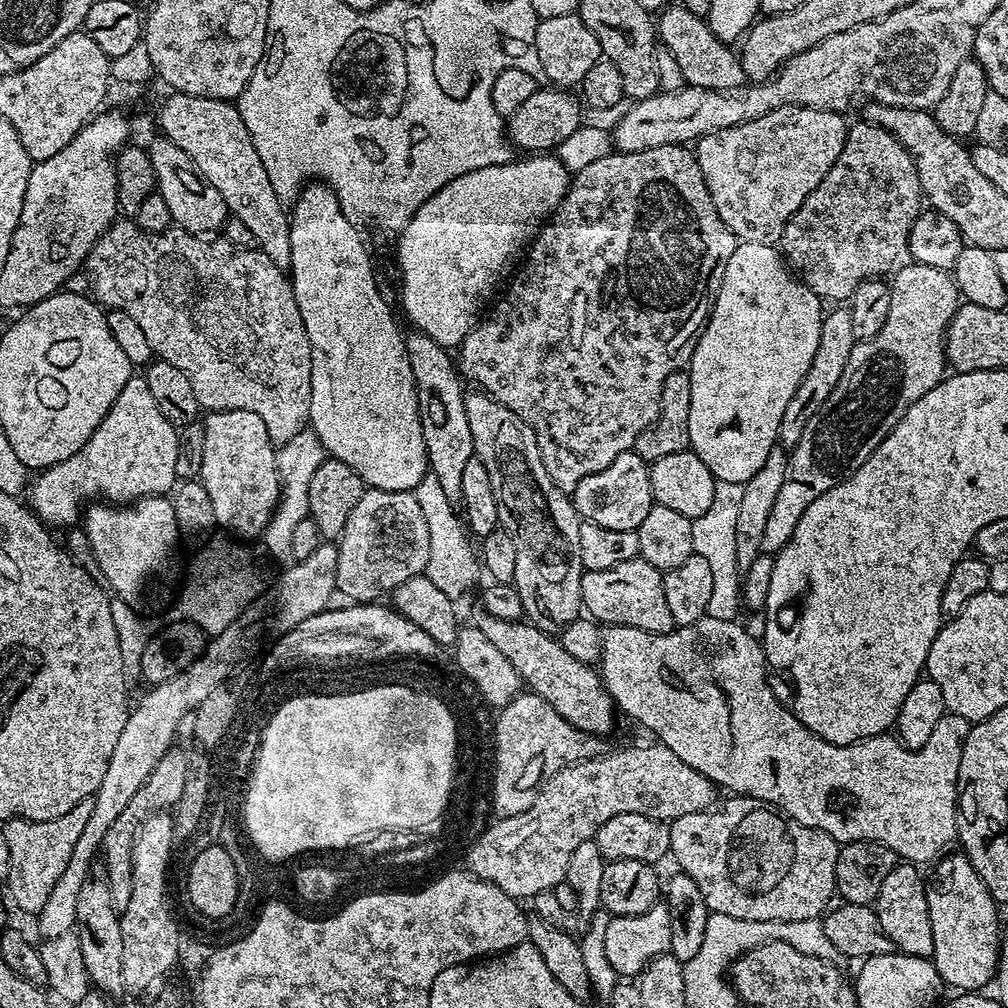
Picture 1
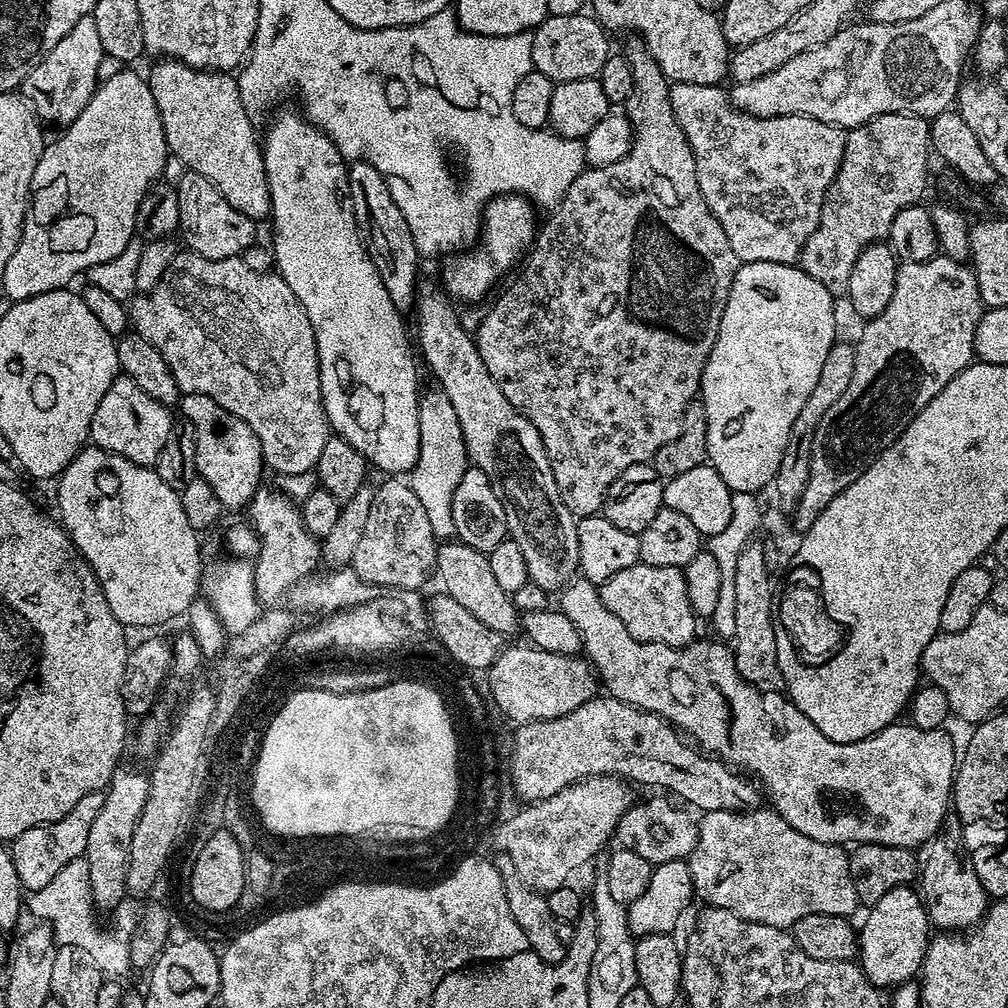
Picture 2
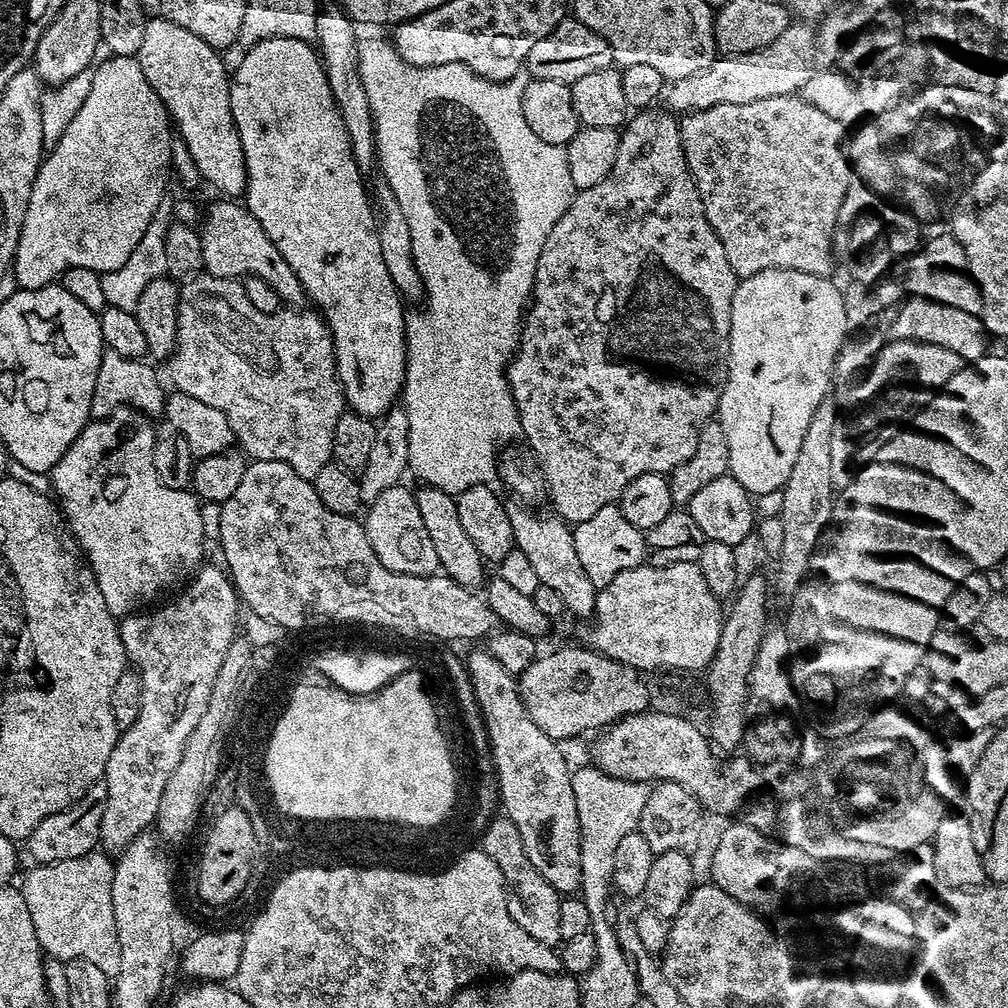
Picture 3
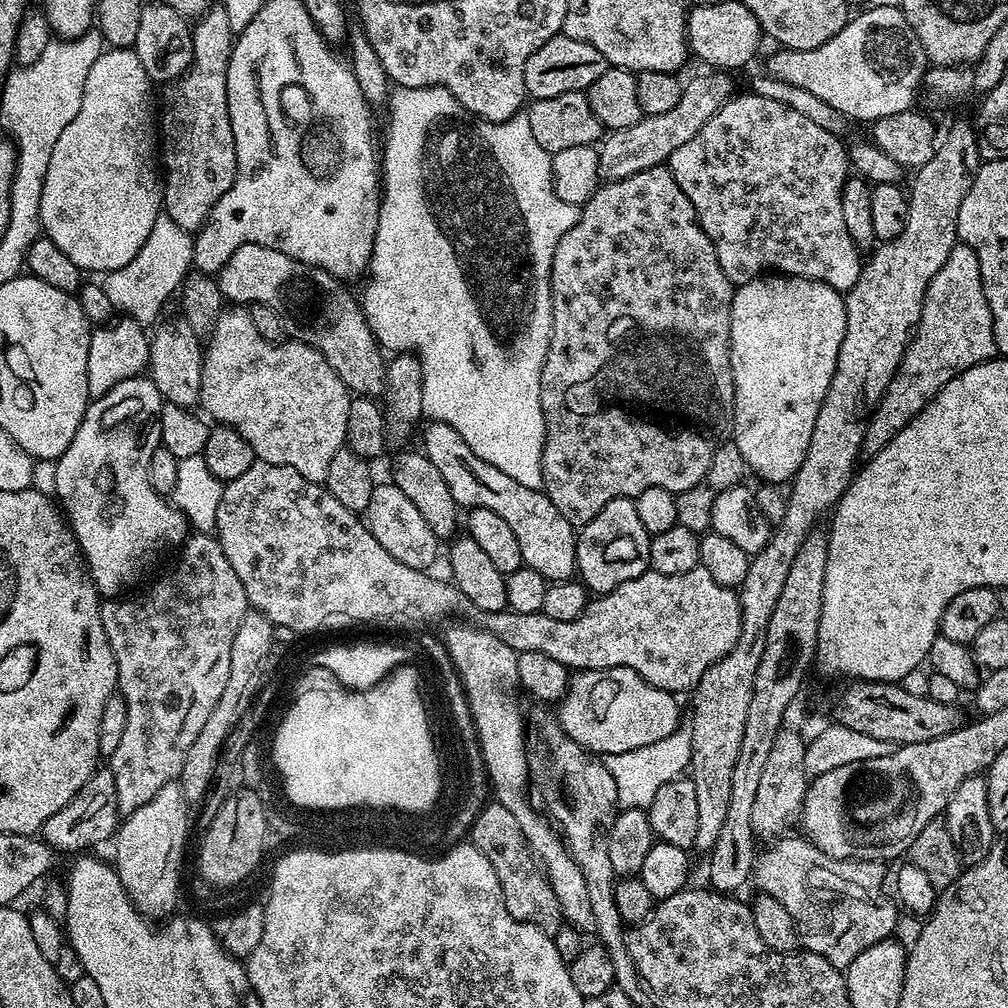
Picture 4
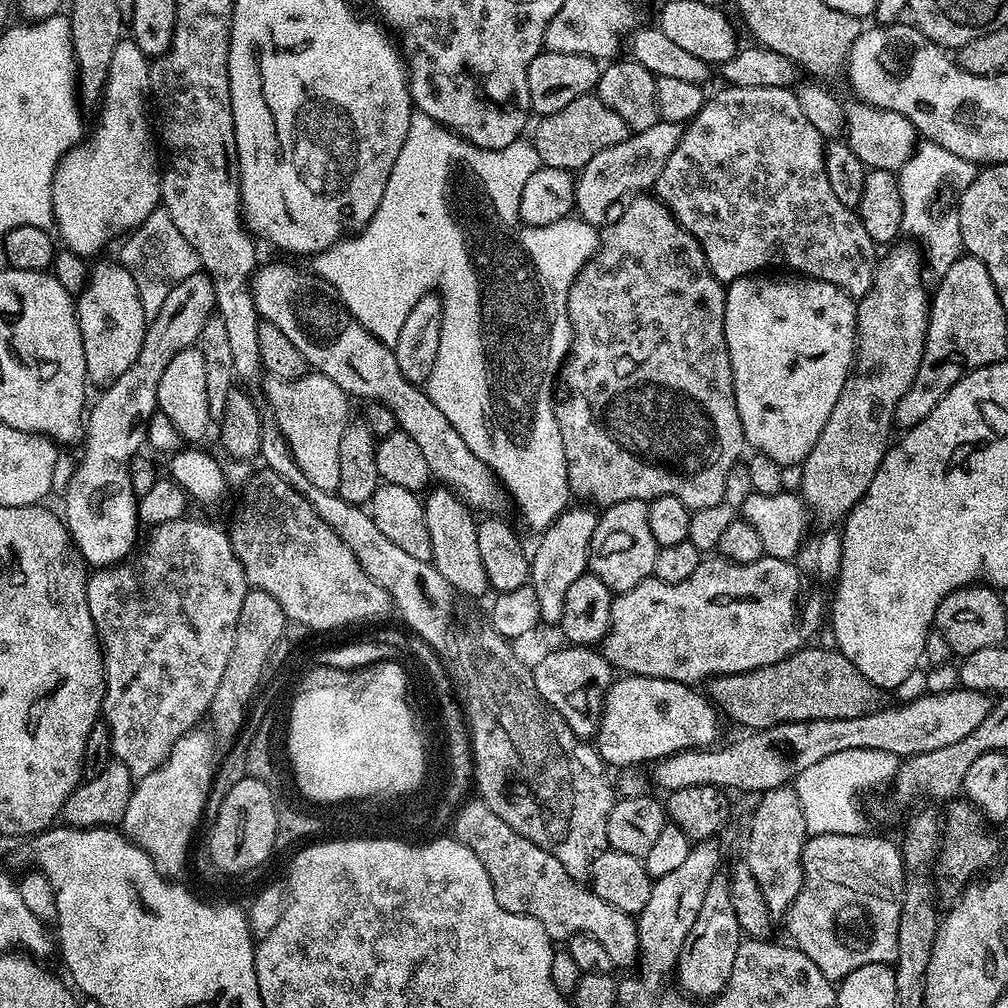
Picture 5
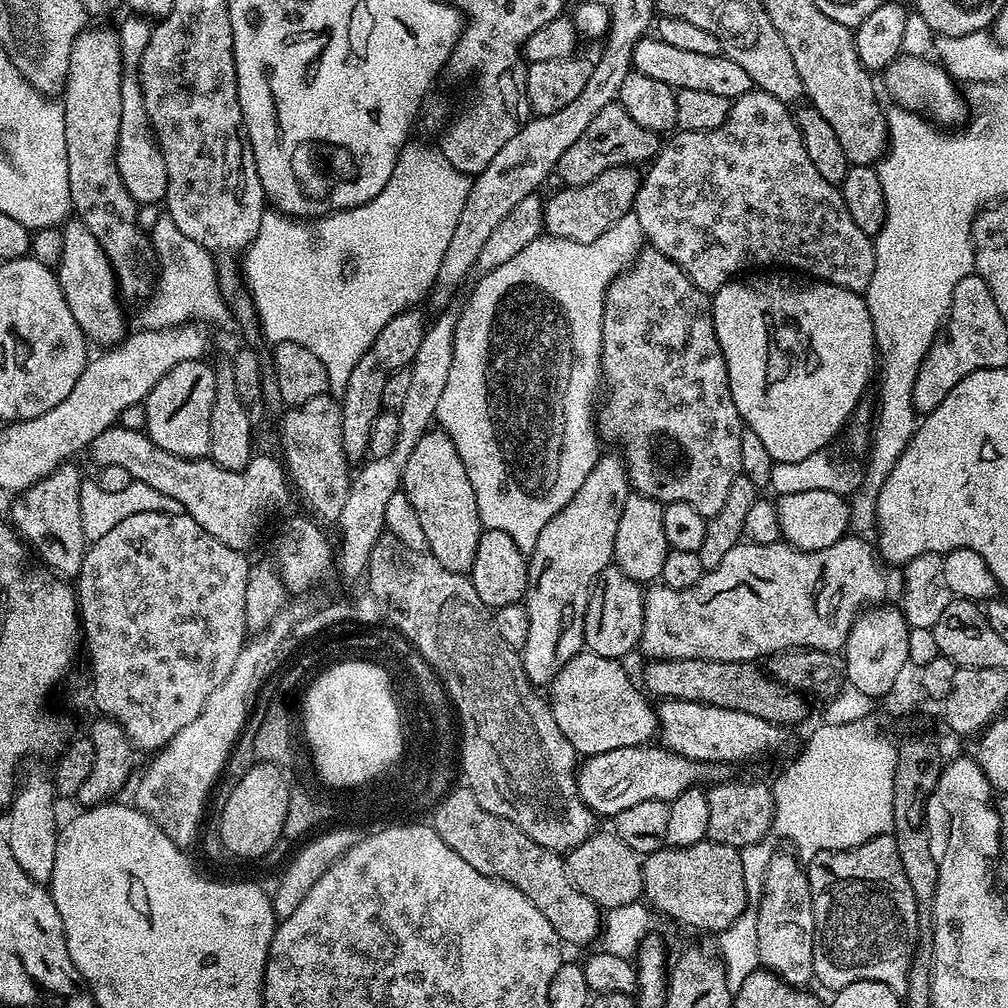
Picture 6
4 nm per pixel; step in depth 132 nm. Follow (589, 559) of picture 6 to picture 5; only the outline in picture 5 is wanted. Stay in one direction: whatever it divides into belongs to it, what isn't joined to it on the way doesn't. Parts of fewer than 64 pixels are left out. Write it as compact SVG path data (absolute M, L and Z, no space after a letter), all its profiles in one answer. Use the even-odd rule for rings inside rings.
M569 506L553 520L552 524L539 533L540 541L536 544L536 553L530 556L530 583L534 594L538 594L538 606L540 618L545 625L559 625L562 618L562 602L566 602L566 590L570 590L571 583L575 582L582 573L588 571L588 551L590 550L590 538L594 538L597 513L588 506Z

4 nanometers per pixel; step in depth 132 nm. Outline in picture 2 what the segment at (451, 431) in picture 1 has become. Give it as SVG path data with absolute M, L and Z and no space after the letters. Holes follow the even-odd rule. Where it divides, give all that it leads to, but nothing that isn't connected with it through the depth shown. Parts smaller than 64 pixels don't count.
M365 160L351 161L347 170L348 197L352 203L360 239L370 254L370 262L374 262L378 278L382 278L382 286L386 286L390 302L394 302L394 306L402 314L411 313L416 306L416 285L422 276L422 257L414 246L414 234L410 234L410 226L406 226L406 218L402 218L402 210L398 210L394 198L390 198L390 186L386 186L383 174L374 170L374 166L370 166Z

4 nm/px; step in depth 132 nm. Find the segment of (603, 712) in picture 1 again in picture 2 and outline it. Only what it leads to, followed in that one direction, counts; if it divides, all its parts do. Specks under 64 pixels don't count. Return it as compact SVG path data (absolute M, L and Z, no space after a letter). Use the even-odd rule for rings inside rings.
M453 538L441 543L436 549L436 572L439 587L447 592L454 602L459 602L465 610L470 610L478 622L483 622L485 626L490 626L490 630L501 634L509 634L521 627L522 616L517 612L511 595L502 590L502 585L494 578L494 573L490 570L490 562L487 555L470 546L460 543Z

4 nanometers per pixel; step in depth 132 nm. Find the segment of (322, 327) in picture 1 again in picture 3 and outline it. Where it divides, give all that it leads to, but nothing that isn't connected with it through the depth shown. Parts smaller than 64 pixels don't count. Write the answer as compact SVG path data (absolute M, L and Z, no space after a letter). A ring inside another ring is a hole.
M270 38L269 40L260 40L254 47L247 49L243 55L236 72L234 68L230 76L230 110L234 114L236 129L242 138L242 154L246 154L246 178L248 179L246 207L250 214L254 214L254 218L258 218L258 222L262 226L262 230L266 230L270 242L274 242L274 246L278 246L278 254L282 254L282 258L286 258L290 270L294 270L294 274L298 274L298 282L302 282L305 297L316 303L315 311L328 325L328 333L332 335L332 345L336 355L336 376L340 379L345 405L351 411L358 413L359 416L379 418L394 407L401 399L404 390L404 371L408 361L408 347L404 337L404 321L406 319L404 307L406 304L399 290L394 286L390 274L386 271L386 262L382 262L382 246L378 242L374 204L370 199L365 177L358 170L352 157L350 138L346 134L346 126L336 108L334 94L330 90L330 82L324 73L319 51L306 40Z

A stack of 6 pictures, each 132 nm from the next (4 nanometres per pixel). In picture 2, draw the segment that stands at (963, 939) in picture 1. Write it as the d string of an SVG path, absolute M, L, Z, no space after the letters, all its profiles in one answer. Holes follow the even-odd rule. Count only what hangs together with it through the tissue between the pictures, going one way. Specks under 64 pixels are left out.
M944 834L937 835L927 845L928 857L925 860L923 857L922 867L918 872L918 891L928 912L931 927L936 930L973 928L984 917L990 903L988 892L982 882L978 882L978 874L974 874L961 845L957 841L956 844L947 840Z

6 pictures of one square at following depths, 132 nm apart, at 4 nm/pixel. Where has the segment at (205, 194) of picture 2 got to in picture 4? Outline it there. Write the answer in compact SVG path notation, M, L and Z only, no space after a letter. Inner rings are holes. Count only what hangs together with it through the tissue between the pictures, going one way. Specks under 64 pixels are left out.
M243 244L241 248L234 250L234 254L230 254L230 258L220 268L218 283L220 295L233 305L270 306L270 310L274 310L280 321L284 323L285 333L291 339L298 340L301 344L308 344L316 352L320 352L322 358L326 358L326 362L330 362L334 374L338 374L338 378L342 378L349 393L358 396L383 393L386 356L380 345L377 344L376 336L372 333L372 328L364 317L361 301L355 295L354 297L348 296L347 290L344 289L347 287L326 270L309 268L307 264L298 262L273 248L257 244Z

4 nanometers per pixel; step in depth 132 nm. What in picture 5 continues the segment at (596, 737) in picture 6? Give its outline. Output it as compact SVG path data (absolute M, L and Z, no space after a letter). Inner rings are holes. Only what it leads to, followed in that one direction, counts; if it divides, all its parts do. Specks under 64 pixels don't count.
M563 646L548 652L537 664L531 665L534 686L538 694L555 712L561 716L571 728L574 734L581 738L592 738L599 733L600 715L604 712L604 695L614 679L614 669L595 647L592 646Z

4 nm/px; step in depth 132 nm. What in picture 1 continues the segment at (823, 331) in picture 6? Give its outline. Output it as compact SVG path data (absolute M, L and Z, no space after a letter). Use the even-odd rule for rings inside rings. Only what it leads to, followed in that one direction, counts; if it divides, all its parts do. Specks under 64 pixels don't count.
M762 242L737 243L722 274L720 289L707 324L694 341L692 358L686 365L690 378L690 448L722 482L744 484L766 462L770 450L777 447L782 414L802 382L814 350L822 319L820 297L790 271L783 255L773 245Z

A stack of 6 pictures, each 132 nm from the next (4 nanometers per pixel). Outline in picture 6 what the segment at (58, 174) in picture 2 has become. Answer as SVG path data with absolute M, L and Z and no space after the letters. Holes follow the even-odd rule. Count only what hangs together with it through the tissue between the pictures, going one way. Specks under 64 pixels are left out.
M128 14L118 24L120 37L120 57L124 63L125 78L122 82L122 126L120 127L120 145L116 151L116 165L124 179L126 190L135 198L137 205L161 203L166 194L166 162L160 153L160 145L156 143L156 133L152 131L152 123L146 114L146 102L142 98L142 86L137 73L140 71L142 54L146 50L146 42L150 42L153 25L145 17Z

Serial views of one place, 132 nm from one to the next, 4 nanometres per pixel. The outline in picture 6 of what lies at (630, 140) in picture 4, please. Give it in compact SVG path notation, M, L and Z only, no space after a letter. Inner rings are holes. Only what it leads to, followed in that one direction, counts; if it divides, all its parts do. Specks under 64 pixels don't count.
M625 166L603 172L594 182L586 182L586 186L561 187L561 192L547 197L544 205L544 232L549 236L583 244L594 242L594 238L602 238L602 234L606 234L606 230L610 230L618 218L633 211L641 179L641 173L635 167Z

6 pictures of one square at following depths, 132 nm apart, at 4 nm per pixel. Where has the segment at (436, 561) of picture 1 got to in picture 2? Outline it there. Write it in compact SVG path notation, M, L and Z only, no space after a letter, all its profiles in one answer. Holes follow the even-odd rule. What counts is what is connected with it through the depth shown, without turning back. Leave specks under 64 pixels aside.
M425 391L420 398L418 410L418 462L412 467L410 483L418 502L426 509L426 518L430 518L430 530L434 530L437 541L447 542L455 537L454 518L452 517L452 499L462 474L470 467L468 451L462 438L462 426L454 406L444 397L443 391Z

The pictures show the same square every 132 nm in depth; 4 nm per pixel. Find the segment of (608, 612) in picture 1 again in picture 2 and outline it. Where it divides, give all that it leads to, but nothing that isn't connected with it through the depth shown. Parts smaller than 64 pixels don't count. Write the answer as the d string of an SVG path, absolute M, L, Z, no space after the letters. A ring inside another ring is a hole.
M638 563L626 570L618 570L614 578L599 585L599 590L602 602L618 617L622 626L630 630L635 640L681 648L697 639L698 617L690 606L686 578L681 569L674 566L652 568Z

